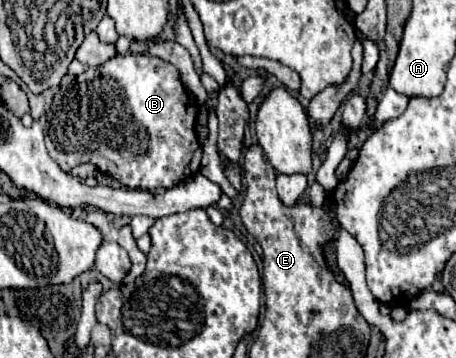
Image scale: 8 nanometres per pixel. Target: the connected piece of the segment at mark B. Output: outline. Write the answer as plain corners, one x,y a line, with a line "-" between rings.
123,54
123,56
115,56
109,62
97,66
97,68
87,68
83,74
79,74
77,78
63,82
57,96
51,102
51,108
47,112
47,150
49,156
59,164
61,170
69,172
73,166
89,162
93,166
99,168
99,172
119,180
123,186
127,188
135,188
135,190
155,190
155,188
173,188
179,182
183,182
185,178
191,178
193,174
199,172
199,164
201,164
201,146
197,144
197,134
195,134
195,116
197,116
197,108
195,108
195,98
189,96
189,92
185,90
185,86
179,80
179,70
155,56
149,54

